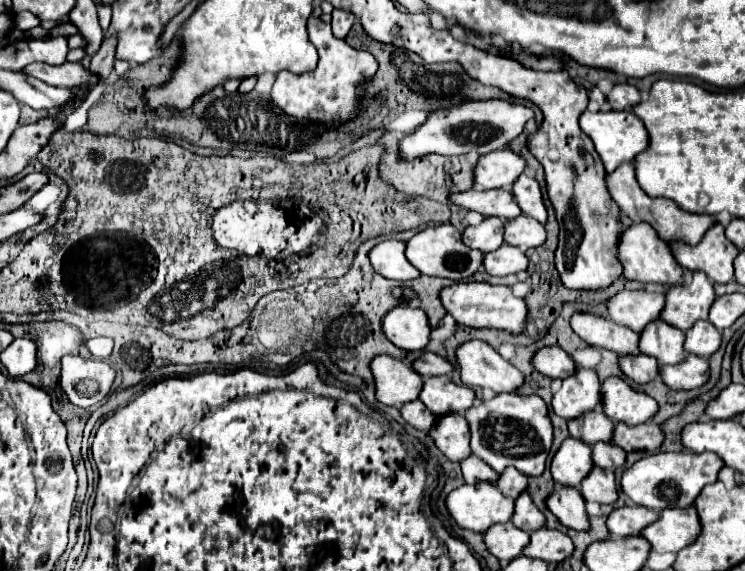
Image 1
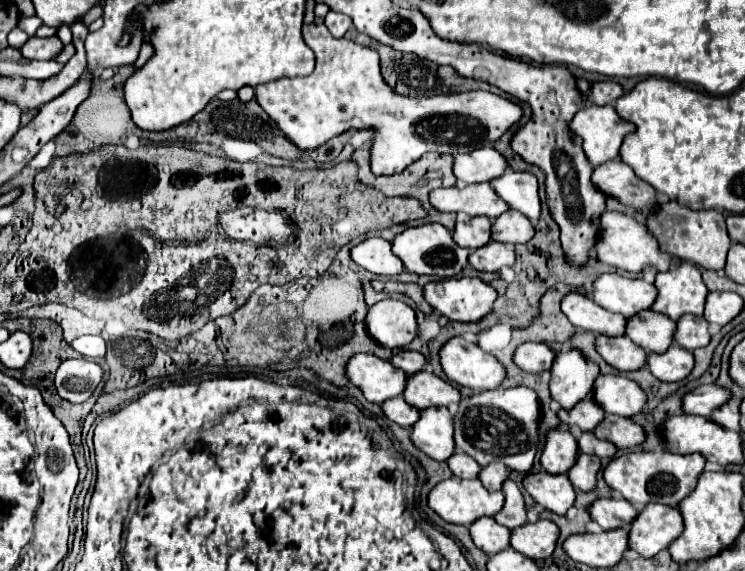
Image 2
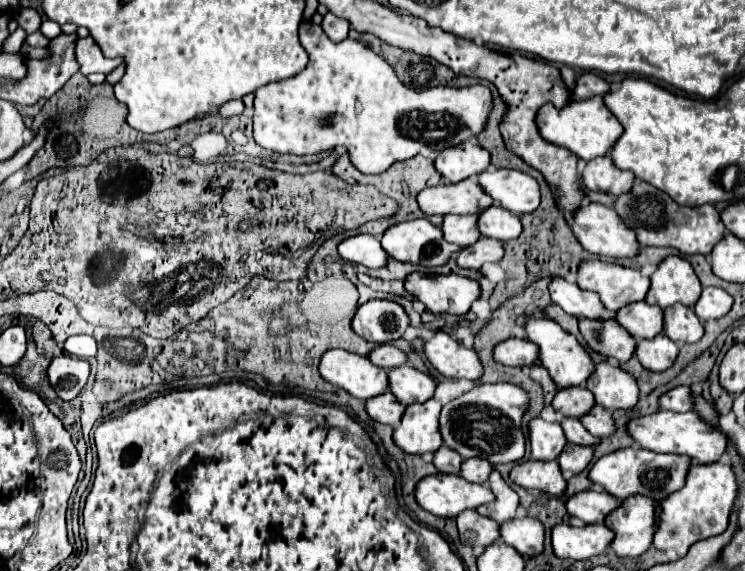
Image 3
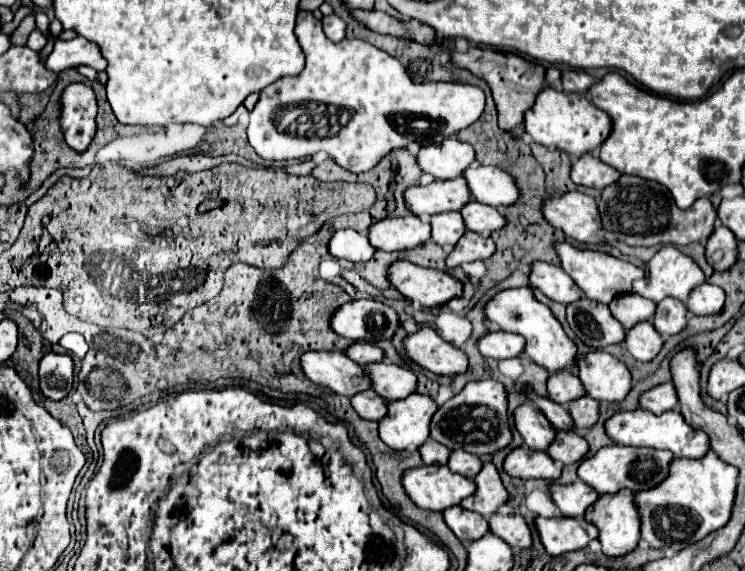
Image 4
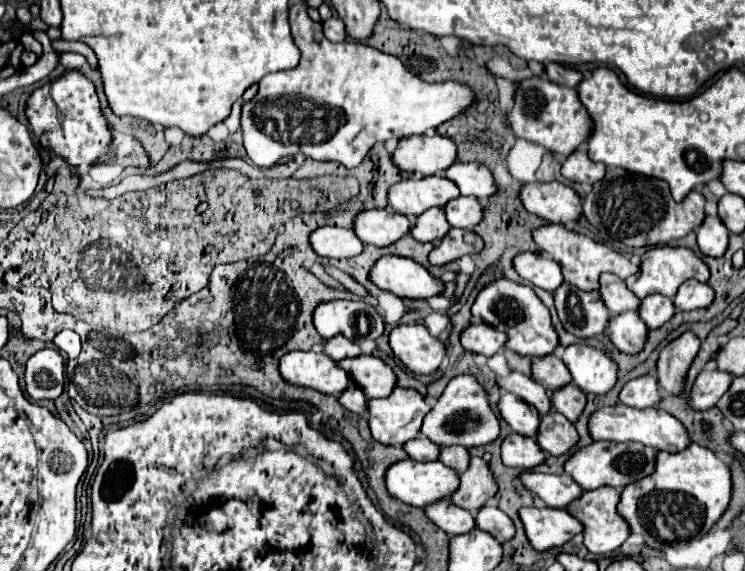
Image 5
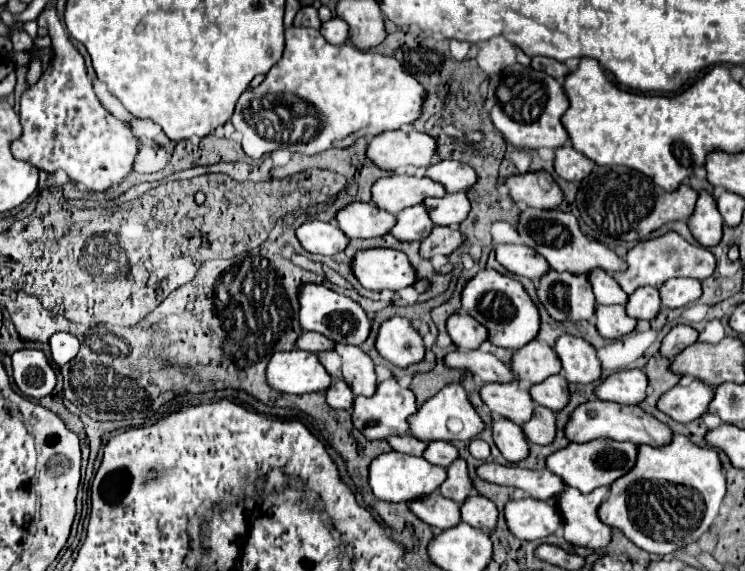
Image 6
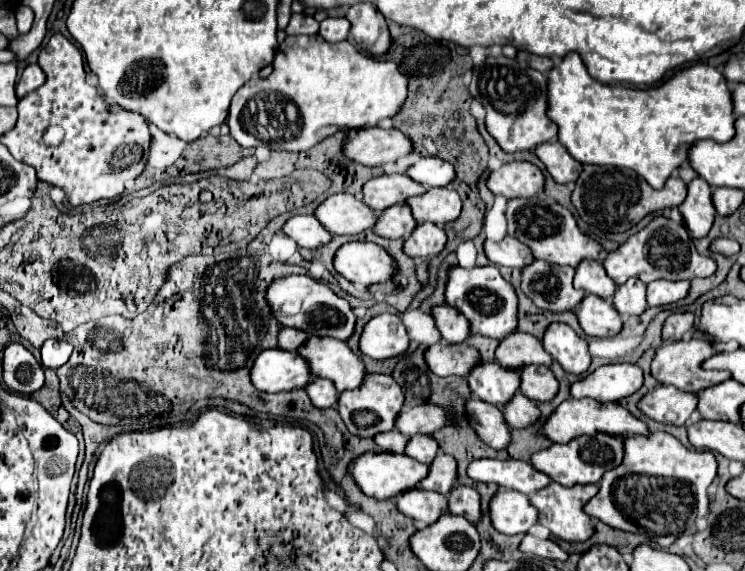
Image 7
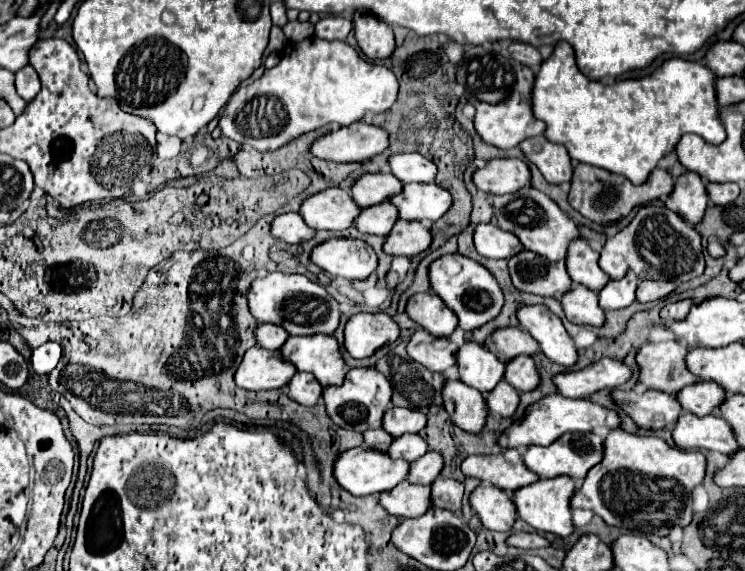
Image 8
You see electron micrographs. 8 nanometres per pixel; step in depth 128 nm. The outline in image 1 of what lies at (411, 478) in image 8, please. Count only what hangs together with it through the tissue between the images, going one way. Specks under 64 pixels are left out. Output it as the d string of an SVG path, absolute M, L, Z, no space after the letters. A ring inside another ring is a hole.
M526 492L524 496L520 496L520 500L516 500L516 516L512 518L512 522L524 532L534 532L546 526L546 516L536 508L530 494Z

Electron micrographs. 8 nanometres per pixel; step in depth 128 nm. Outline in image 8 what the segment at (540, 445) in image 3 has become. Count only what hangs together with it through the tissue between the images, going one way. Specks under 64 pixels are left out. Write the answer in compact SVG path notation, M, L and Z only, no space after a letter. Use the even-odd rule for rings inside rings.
M466 342L458 352L458 368L464 384L488 394L504 380L504 364L496 356L476 342Z

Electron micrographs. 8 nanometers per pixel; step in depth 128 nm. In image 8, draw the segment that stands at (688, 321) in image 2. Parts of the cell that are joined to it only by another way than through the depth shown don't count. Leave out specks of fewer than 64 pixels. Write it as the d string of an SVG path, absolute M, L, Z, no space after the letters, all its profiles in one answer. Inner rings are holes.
M628 272L622 280L610 280L604 290L598 294L600 306L610 312L610 310L620 310L636 302L636 288L638 288L638 276L634 272Z

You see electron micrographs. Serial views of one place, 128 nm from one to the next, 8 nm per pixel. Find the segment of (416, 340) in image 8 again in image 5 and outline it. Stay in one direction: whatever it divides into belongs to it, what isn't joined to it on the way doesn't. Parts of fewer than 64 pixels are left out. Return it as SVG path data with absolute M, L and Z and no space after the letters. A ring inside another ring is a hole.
M510 372L510 376L498 378L498 384L502 390L508 390L508 392L516 394L518 398L522 398L524 402L532 404L540 412L540 416L552 412L552 400L550 400L548 390L544 390L530 376L520 374L520 372Z

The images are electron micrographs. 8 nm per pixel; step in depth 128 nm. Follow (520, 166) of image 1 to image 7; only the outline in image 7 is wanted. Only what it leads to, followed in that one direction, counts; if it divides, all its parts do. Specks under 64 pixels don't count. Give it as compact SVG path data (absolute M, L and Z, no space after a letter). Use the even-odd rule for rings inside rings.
M362 128L348 136L348 158L364 166L382 166L414 150L410 136L396 128Z

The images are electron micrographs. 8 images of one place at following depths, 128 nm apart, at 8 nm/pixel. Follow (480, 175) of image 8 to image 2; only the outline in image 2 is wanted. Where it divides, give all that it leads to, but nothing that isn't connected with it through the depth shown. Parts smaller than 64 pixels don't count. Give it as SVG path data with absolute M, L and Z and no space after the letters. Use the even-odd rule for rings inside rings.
M606 212L602 218L604 232L600 234L600 244L596 244L596 258L604 264L620 268L630 274L642 274L644 268L654 268L656 272L666 272L670 264L670 254L658 248L656 238L650 234L646 222L636 216L620 214L620 212Z

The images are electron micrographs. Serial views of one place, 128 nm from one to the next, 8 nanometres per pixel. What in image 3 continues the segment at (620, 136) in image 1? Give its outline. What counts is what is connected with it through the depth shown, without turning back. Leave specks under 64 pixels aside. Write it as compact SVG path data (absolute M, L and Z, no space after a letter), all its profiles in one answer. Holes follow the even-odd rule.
M596 96L596 100L570 102L560 110L554 108L552 104L546 104L546 108L538 112L538 128L540 128L540 134L548 142L568 148L570 152L574 152L576 156L580 156L586 162L590 162L590 160L594 160L598 156L606 156L612 150L612 146L616 144L616 140L624 132L622 124L606 108L606 104L604 104L604 100L600 96Z

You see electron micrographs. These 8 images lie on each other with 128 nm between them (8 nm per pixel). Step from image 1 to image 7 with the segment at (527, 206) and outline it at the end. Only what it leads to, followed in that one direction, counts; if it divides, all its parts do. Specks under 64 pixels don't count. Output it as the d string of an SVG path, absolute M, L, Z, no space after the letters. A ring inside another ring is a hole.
M422 158L420 162L412 164L406 172L412 180L424 184L426 188L446 188L454 182L456 170L450 162L440 158Z

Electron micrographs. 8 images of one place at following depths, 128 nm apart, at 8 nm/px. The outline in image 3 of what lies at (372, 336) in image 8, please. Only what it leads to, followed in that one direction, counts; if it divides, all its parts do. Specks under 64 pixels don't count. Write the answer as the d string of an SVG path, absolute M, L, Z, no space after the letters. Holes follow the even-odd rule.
M436 332L434 338L426 340L424 352L432 366L446 378L464 378L474 382L484 374L478 352L474 348L462 346L448 332Z

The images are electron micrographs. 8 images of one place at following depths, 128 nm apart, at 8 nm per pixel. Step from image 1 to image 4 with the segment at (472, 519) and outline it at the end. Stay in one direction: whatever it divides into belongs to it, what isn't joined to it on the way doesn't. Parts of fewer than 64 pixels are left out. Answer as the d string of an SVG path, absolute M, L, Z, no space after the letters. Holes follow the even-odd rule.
M420 466L412 468L402 478L406 494L418 508L444 512L458 506L464 498L476 492L474 480L468 480L448 466Z

